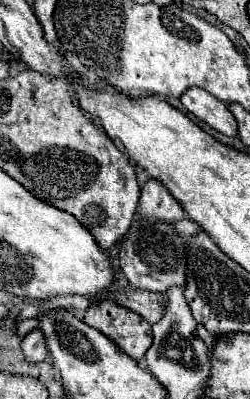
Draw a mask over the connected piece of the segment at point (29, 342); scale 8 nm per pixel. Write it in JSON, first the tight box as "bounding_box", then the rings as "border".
{"bounding_box":[21,330,47,364],"border":[[[31,330],[23,340],[21,340],[21,352],[29,364],[43,362],[47,358],[47,348],[43,334],[39,330]]]}

